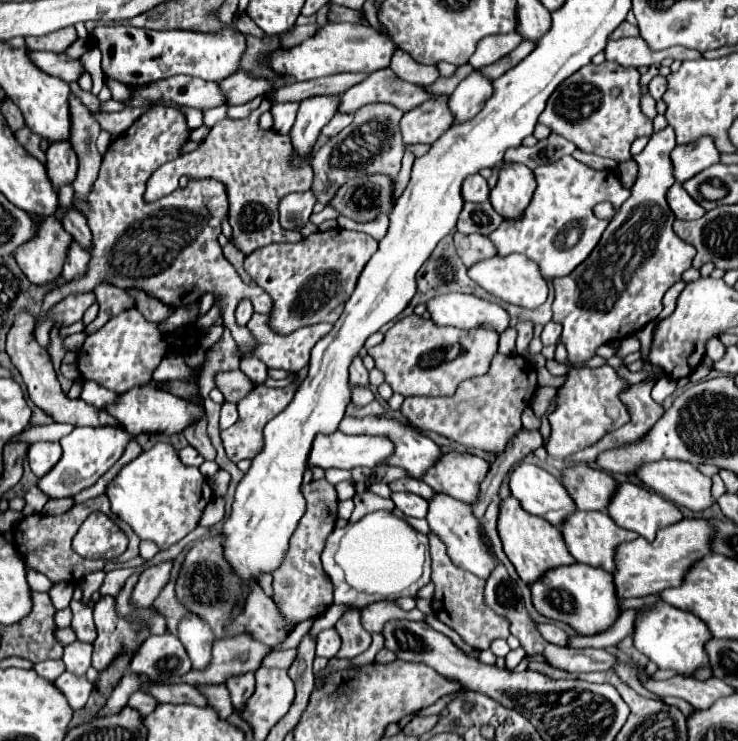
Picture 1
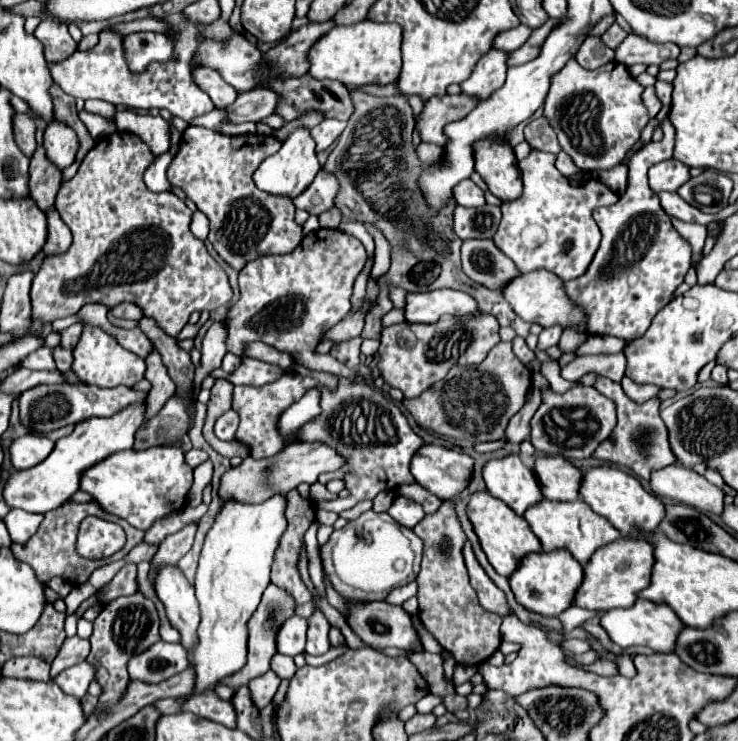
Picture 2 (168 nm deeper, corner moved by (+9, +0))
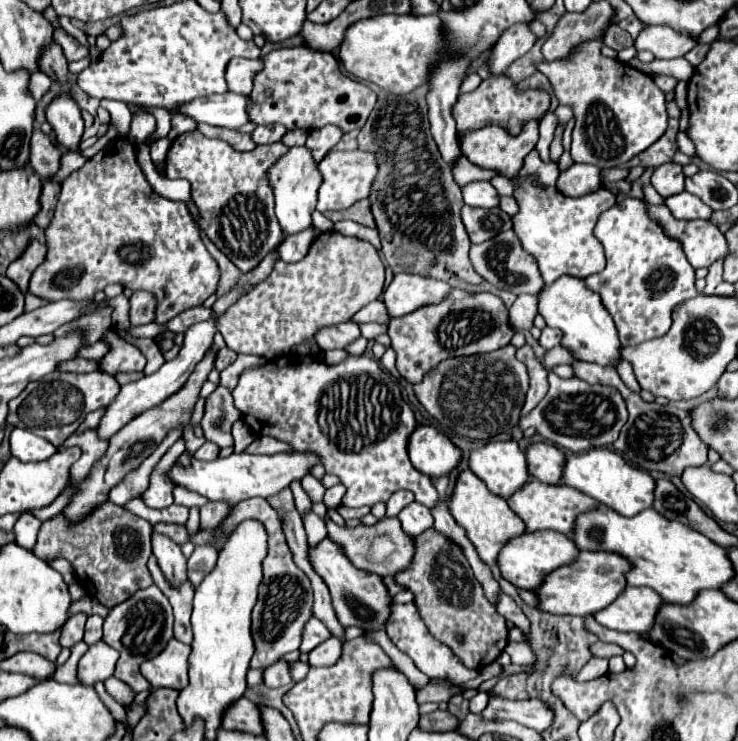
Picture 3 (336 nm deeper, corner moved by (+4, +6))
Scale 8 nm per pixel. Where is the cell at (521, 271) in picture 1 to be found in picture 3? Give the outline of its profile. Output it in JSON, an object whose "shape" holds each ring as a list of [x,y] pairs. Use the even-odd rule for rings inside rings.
{"shape":[[[561,277],[553,285],[543,287],[539,293],[539,313],[545,317],[549,327],[557,327],[563,331],[561,347],[569,349],[573,359],[585,363],[597,363],[603,367],[617,367],[621,361],[621,343],[617,335],[617,327],[603,307],[597,293],[585,287],[583,279],[575,277]]]}

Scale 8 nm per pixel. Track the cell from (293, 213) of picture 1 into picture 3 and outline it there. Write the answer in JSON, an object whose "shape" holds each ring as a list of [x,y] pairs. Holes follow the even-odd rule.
{"shape":[[[333,149],[319,163],[319,171],[323,175],[323,181],[319,187],[317,209],[321,213],[325,213],[325,211],[343,211],[347,207],[351,207],[353,203],[367,199],[371,195],[371,187],[373,187],[373,181],[375,181],[379,167],[377,167],[377,159],[371,151],[361,151],[361,149],[335,151]]]}

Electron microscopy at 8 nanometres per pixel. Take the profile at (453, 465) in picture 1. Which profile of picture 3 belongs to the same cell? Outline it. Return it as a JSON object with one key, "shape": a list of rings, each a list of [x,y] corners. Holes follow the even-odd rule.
{"shape":[[[421,423],[409,435],[407,453],[413,467],[429,477],[447,475],[461,459],[461,451],[443,433]]]}

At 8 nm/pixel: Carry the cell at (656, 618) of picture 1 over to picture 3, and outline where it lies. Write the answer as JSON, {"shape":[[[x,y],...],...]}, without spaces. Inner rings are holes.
{"shape":[[[627,585],[623,595],[615,599],[609,607],[603,611],[597,611],[593,617],[599,625],[615,631],[635,631],[645,635],[653,621],[655,613],[661,605],[659,595],[651,591],[649,587],[631,587]]]}

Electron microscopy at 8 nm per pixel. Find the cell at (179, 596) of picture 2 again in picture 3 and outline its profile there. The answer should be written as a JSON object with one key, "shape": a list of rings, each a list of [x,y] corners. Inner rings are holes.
{"shape":[[[153,531],[153,555],[157,557],[165,577],[173,585],[187,581],[187,559],[175,541],[167,539],[167,535],[159,535]]]}

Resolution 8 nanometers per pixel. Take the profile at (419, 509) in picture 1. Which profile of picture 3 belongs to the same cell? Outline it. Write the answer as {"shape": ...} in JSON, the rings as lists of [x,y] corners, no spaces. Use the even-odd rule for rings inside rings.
{"shape":[[[411,503],[407,505],[401,513],[399,513],[399,521],[403,525],[403,531],[407,531],[407,535],[417,537],[423,531],[433,527],[433,515],[427,507],[419,505],[419,503]]]}

